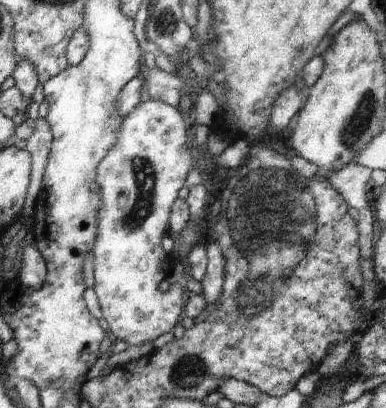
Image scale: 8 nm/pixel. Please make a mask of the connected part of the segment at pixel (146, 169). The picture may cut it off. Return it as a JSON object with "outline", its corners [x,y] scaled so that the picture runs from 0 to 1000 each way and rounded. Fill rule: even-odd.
{"outline":[[[383,240],[321,289],[306,350],[290,360],[280,385],[259,400],[251,424],[259,453],[259,512],[249,556],[256,578],[244,600],[244,701],[256,733],[264,777],[282,794],[290,828],[321,836],[337,850],[358,850],[404,836],[415,821],[440,816],[472,782],[477,762],[474,701],[443,703],[430,718],[415,713],[415,689],[430,684],[420,645],[440,640],[440,625],[420,605],[420,586],[438,574],[440,517],[461,488],[461,468],[482,453],[487,424],[503,414],[503,385],[487,321],[484,289],[464,267],[415,243]]]}

